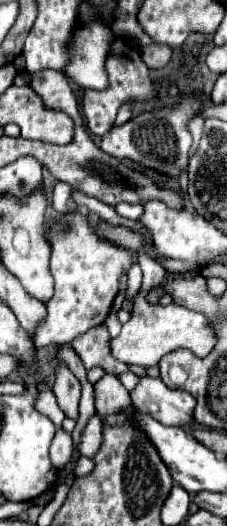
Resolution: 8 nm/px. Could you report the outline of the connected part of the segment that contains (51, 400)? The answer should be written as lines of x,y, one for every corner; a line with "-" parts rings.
42,390
42,392
40,392
40,398
38,398
38,402
36,402
36,408
38,408
42,414
46,414
56,426
62,424
64,414
62,414
62,410
60,410
60,406
58,406
52,390

